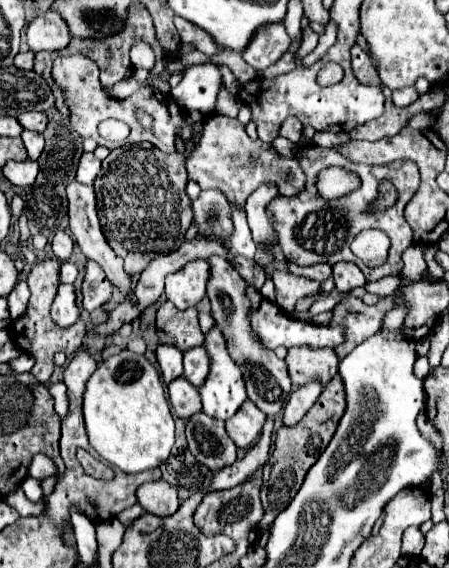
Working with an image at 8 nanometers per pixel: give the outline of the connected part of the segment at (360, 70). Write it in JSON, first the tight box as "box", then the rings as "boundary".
{"box":[352,45,382,87],"boundary":[[[356,45],[352,47],[352,71],[354,71],[356,79],[362,85],[378,85],[378,87],[382,87],[378,71],[370,65],[368,55],[362,55],[362,51],[358,51]]]}

